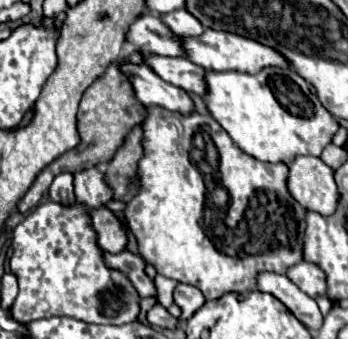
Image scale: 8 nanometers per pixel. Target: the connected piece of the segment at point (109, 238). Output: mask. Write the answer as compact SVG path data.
M100 207L100 211L92 211L92 223L96 223L96 233L100 235L100 247L104 247L104 251L116 255L126 249L128 233L110 209Z

